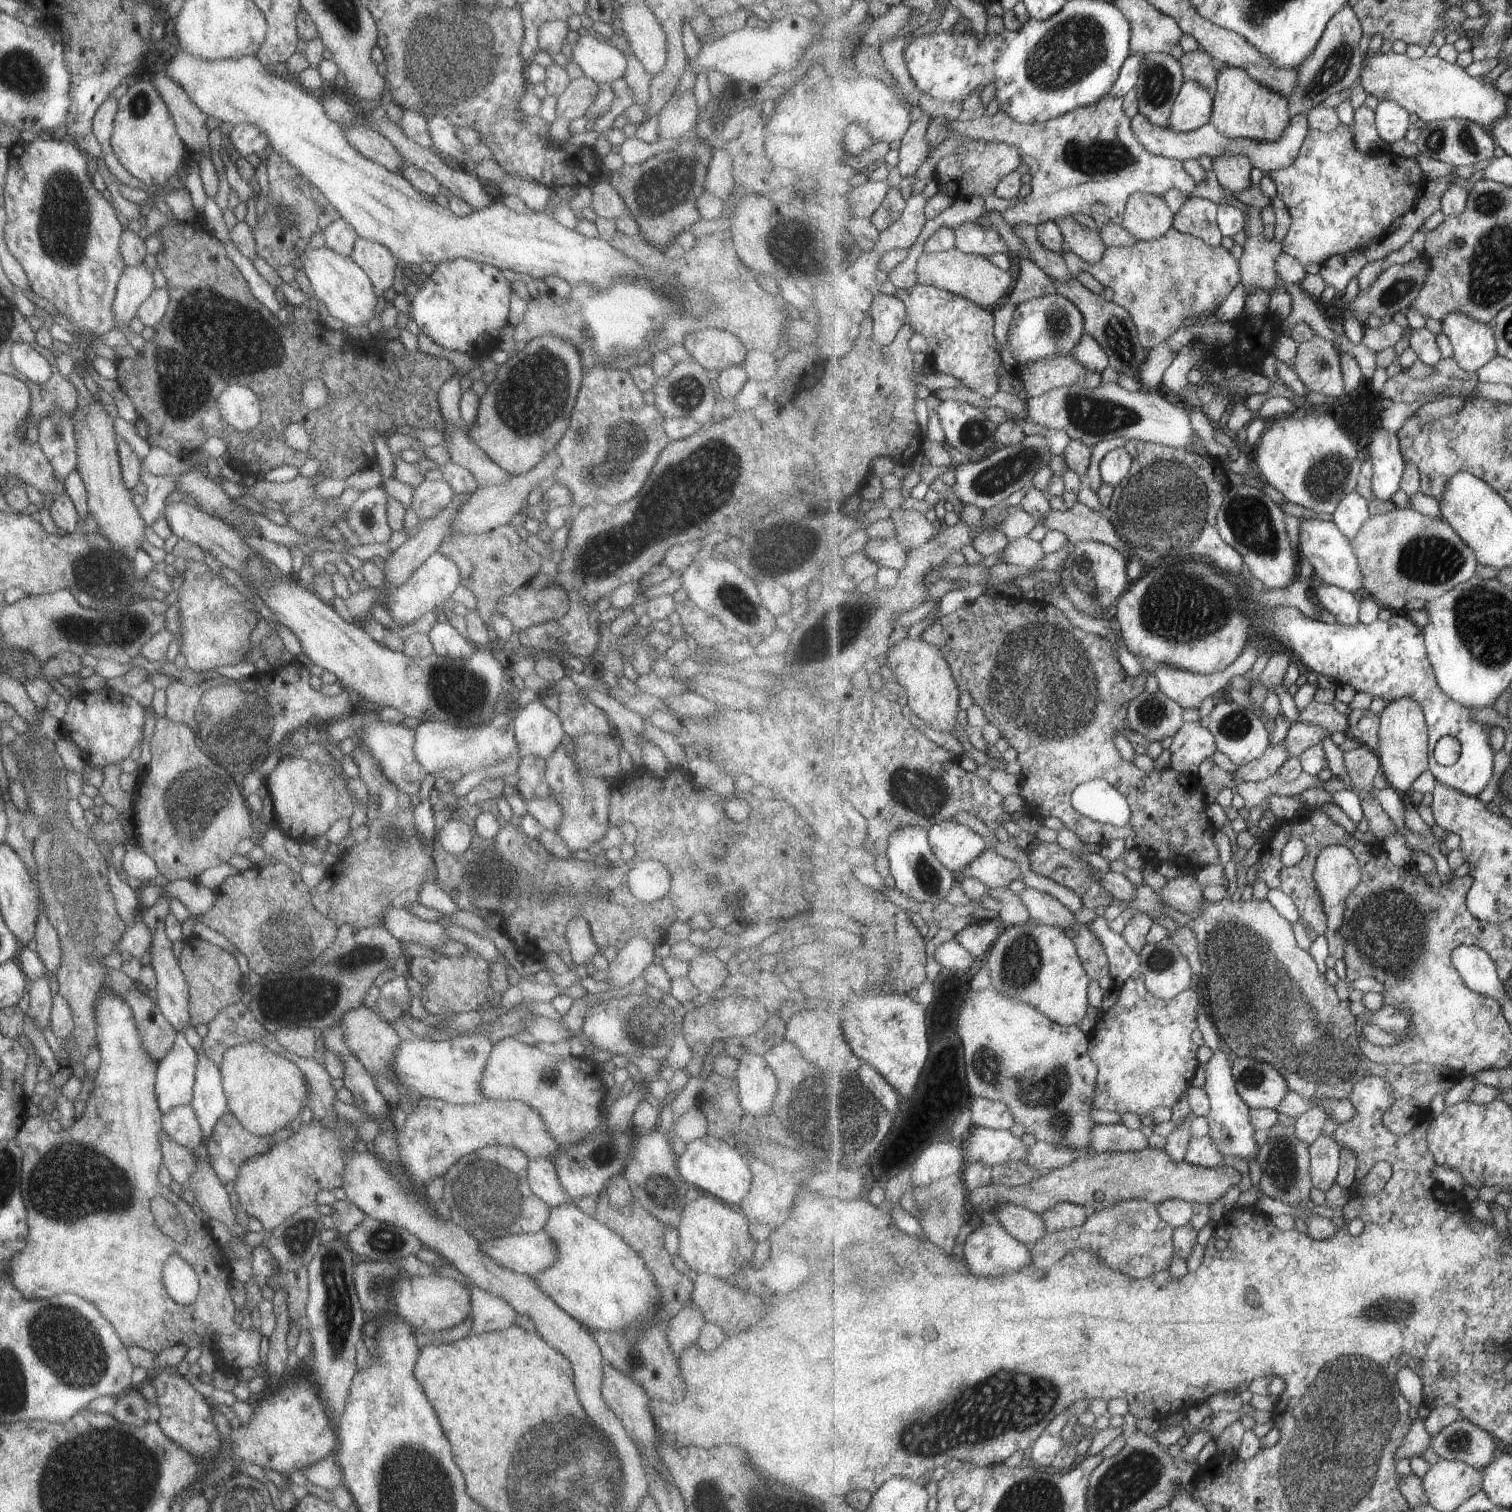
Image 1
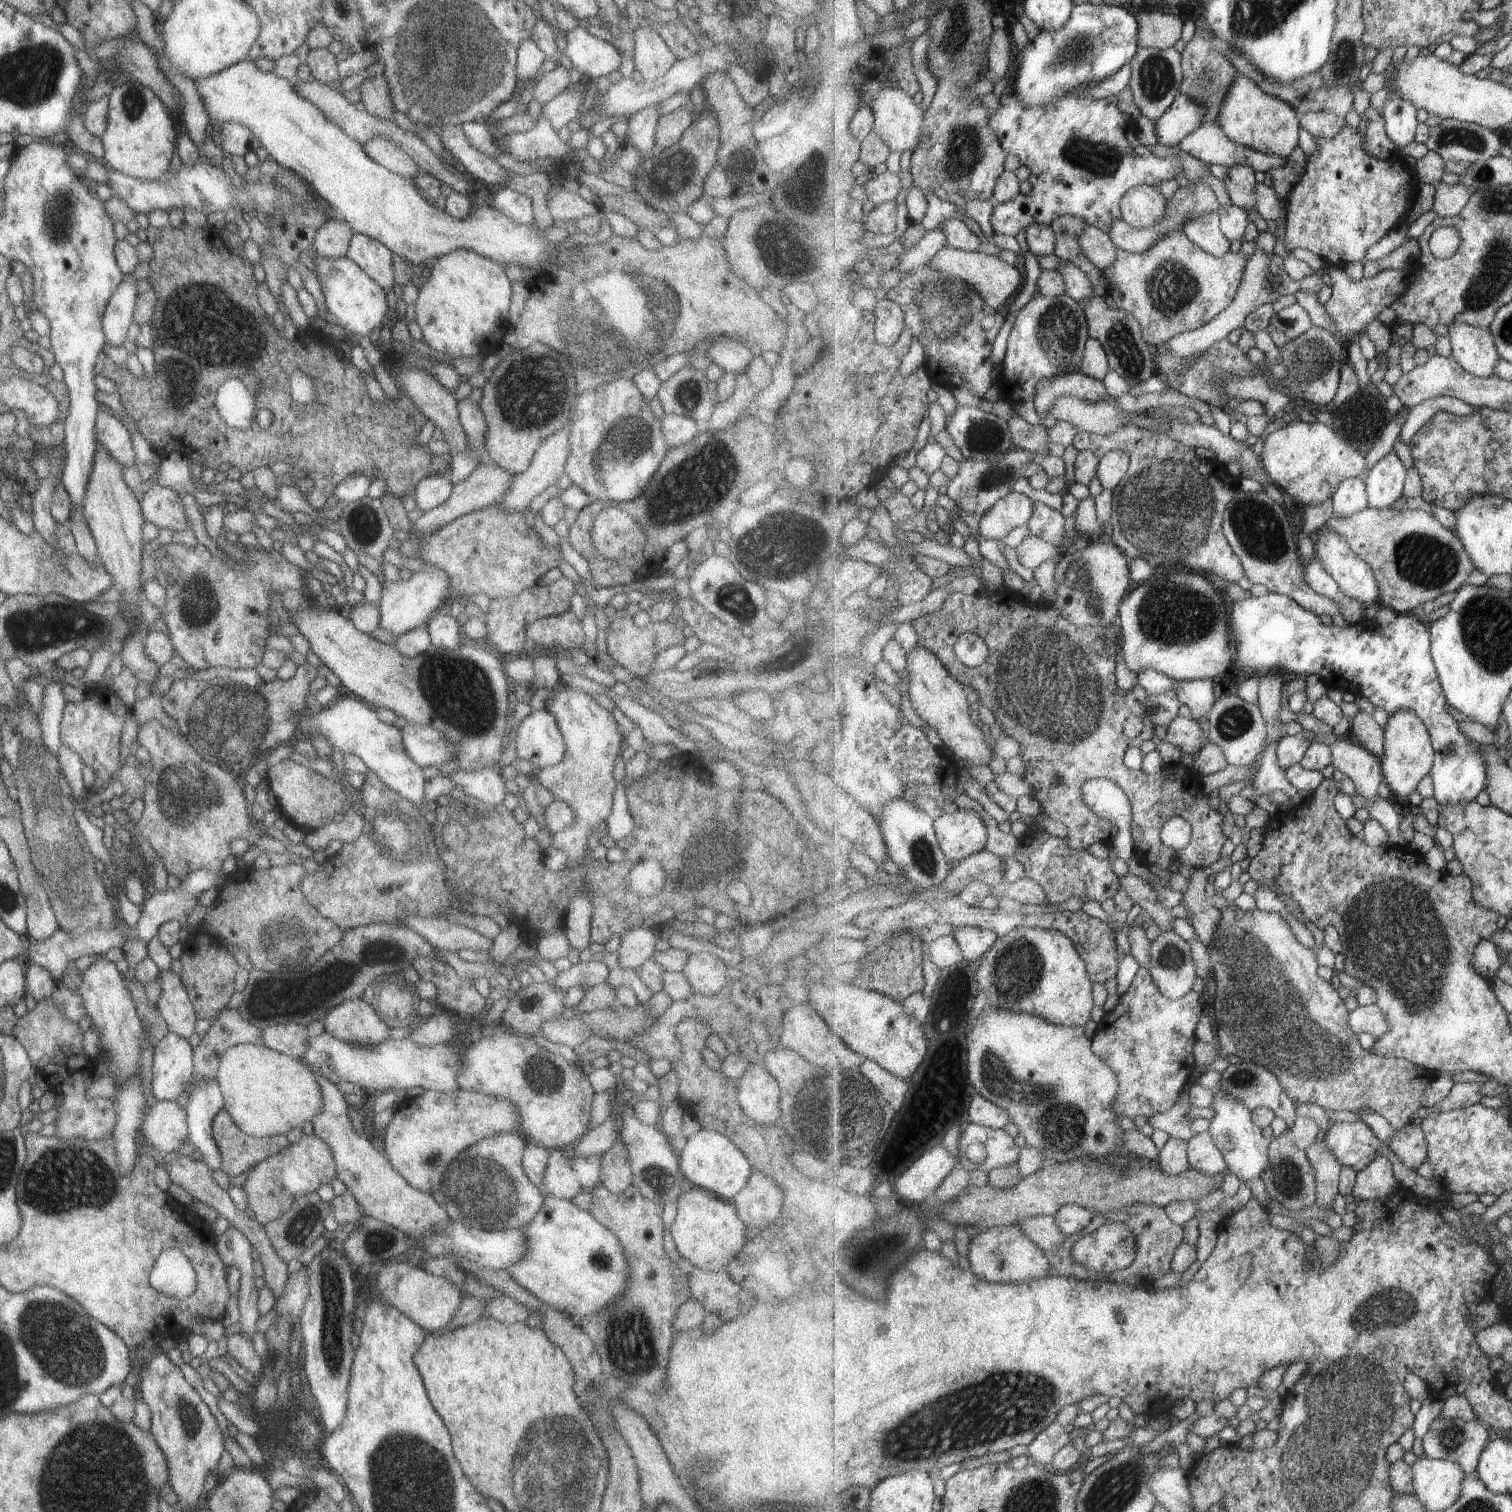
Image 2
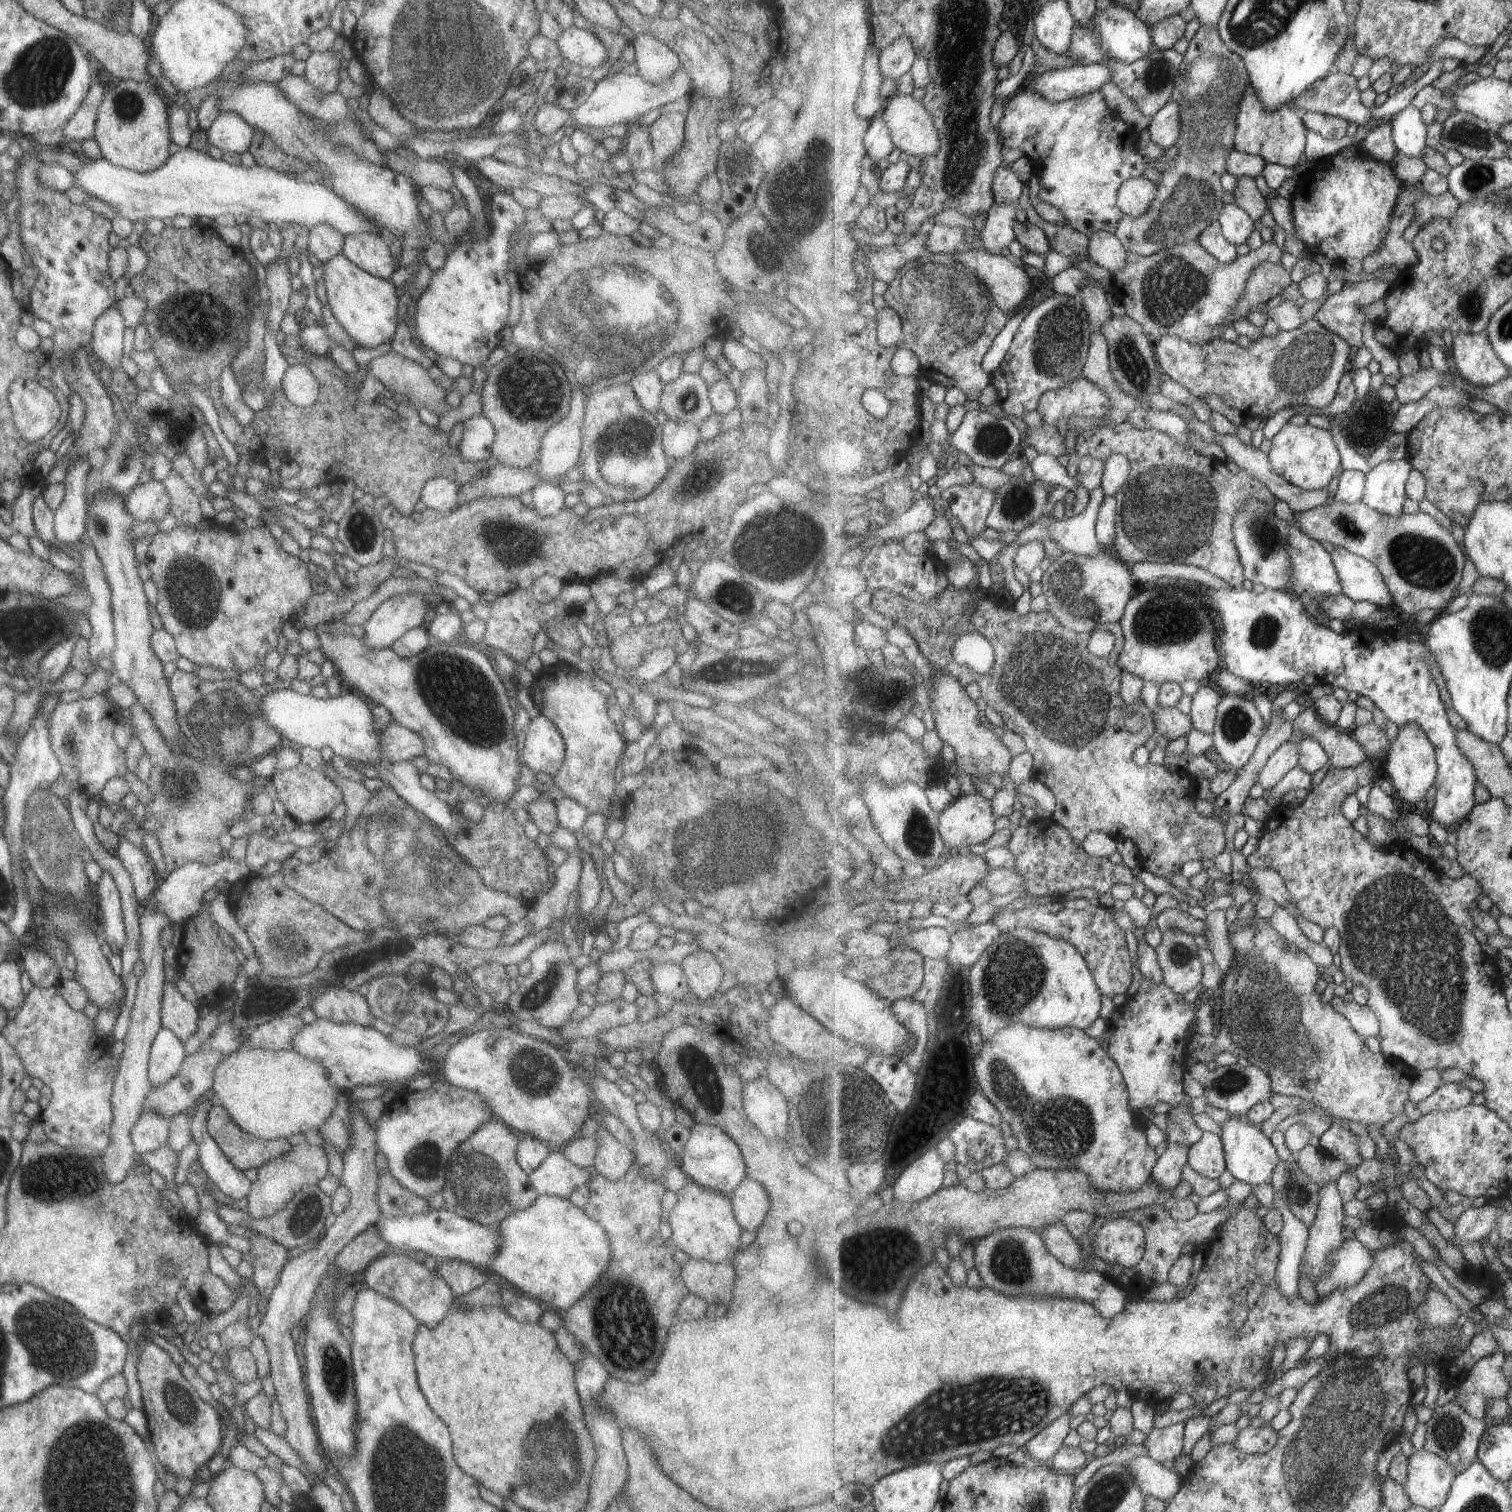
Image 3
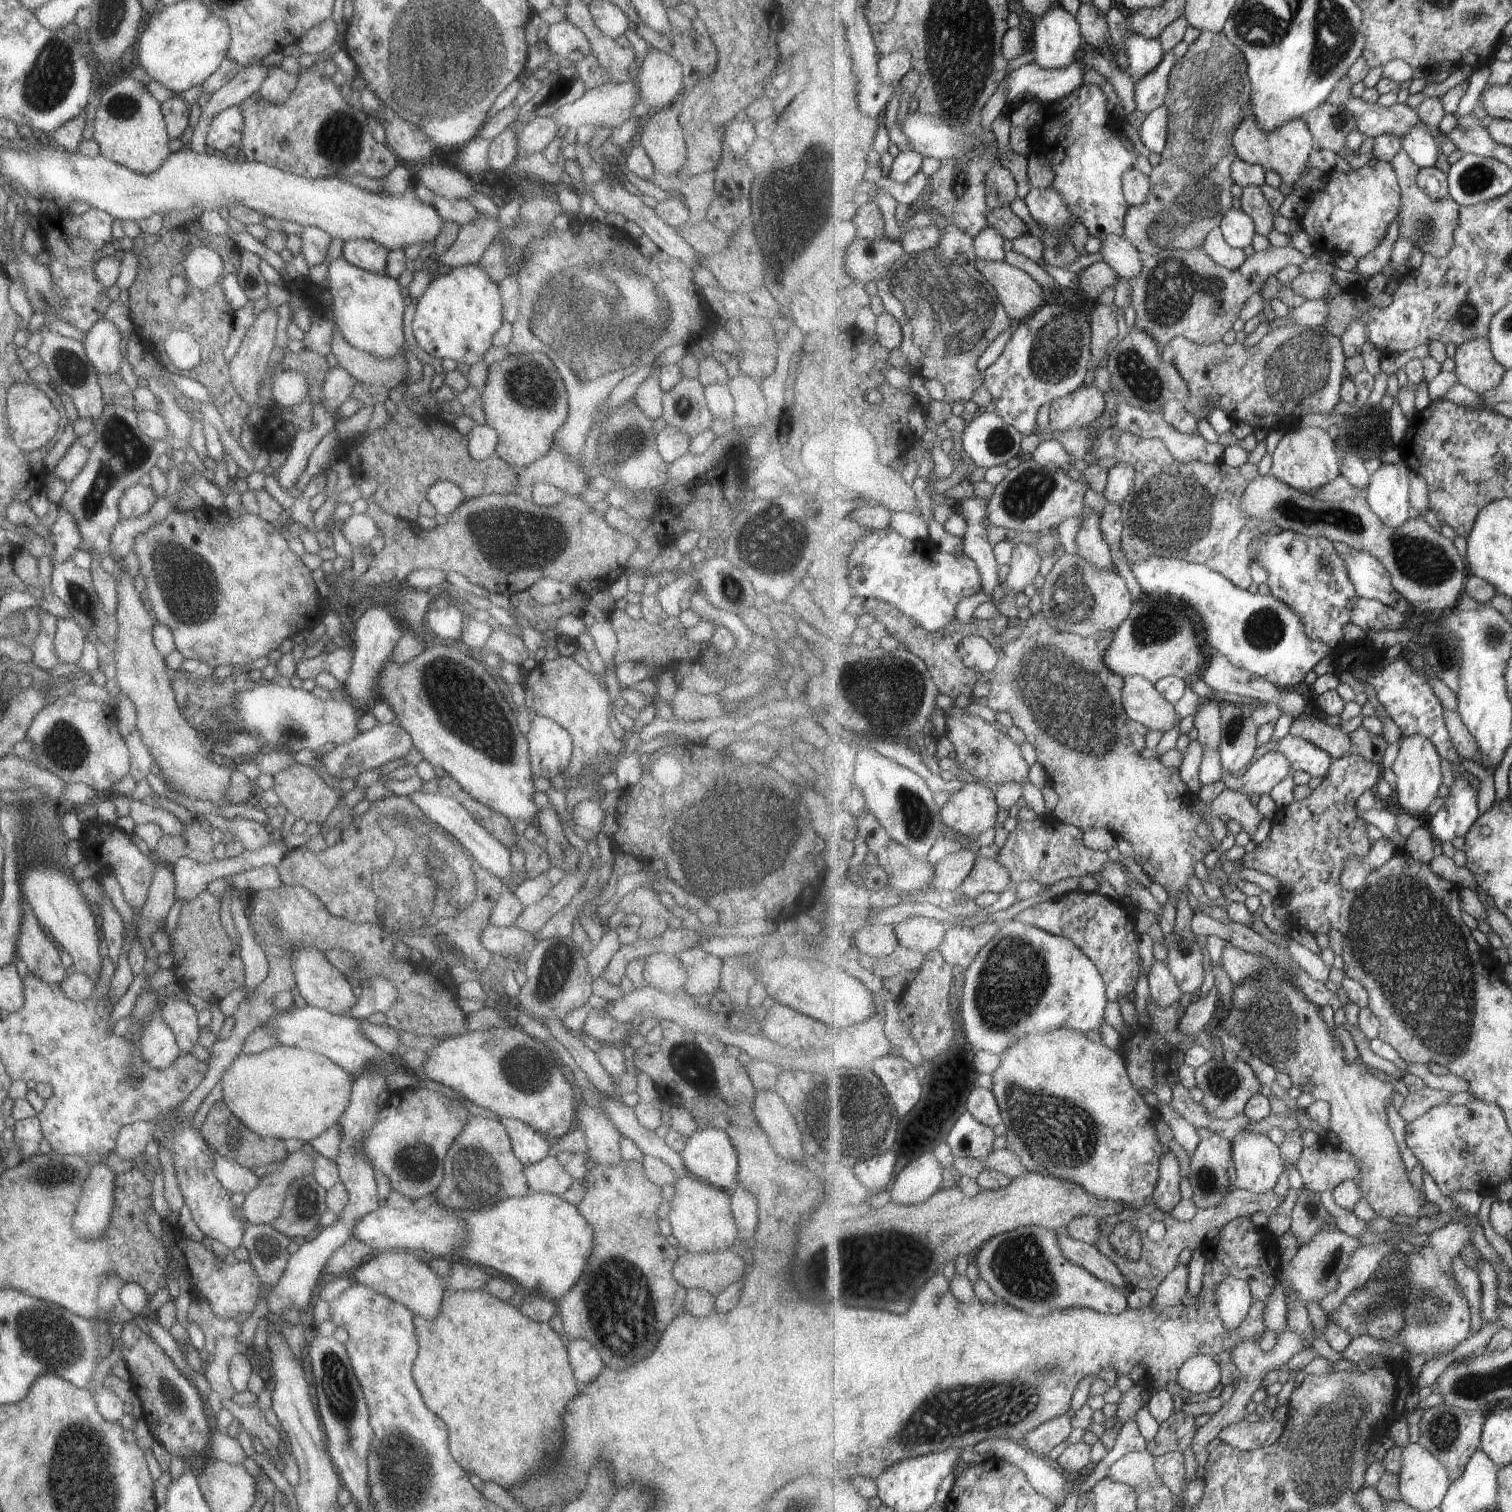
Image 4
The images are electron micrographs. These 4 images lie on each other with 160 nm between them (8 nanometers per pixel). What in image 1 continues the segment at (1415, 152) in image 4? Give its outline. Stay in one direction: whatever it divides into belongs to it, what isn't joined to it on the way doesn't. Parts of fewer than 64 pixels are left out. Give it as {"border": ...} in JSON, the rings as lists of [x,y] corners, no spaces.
{"border":[[[1380,101],[1374,111],[1379,134],[1386,143],[1405,138],[1411,124],[1411,113],[1404,106],[1395,101]]]}

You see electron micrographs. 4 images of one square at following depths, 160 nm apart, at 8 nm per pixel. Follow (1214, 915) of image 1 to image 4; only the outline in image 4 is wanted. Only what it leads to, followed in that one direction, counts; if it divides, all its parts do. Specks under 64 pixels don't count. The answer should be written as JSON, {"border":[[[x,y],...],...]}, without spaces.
{"border":[[[1271,962],[1267,968],[1248,978],[1239,984],[1234,984],[1232,1007],[1229,1012],[1221,1012],[1219,1016],[1225,1018],[1220,1031],[1220,1046],[1227,1051],[1237,1052],[1247,1047],[1252,1056],[1258,1056],[1262,1062],[1267,1063],[1279,1072],[1287,1074],[1291,1078],[1293,1086],[1300,1092],[1309,1093],[1317,1101],[1327,1101],[1331,1104],[1332,1117],[1330,1131],[1335,1131],[1342,1140],[1341,1148],[1352,1152],[1360,1162],[1362,1177],[1358,1185],[1364,1192],[1364,1198],[1369,1202],[1375,1214],[1379,1217],[1393,1218],[1395,1214],[1410,1216],[1420,1215],[1429,1200],[1425,1192],[1420,1193],[1409,1180],[1401,1150],[1395,1142],[1393,1130],[1389,1126],[1387,1108],[1391,1104],[1393,1092],[1395,1092],[1395,1080],[1385,1081],[1377,1078],[1371,1067],[1361,1057],[1351,1062],[1346,1057],[1346,1050],[1342,1045],[1341,1038],[1337,1034],[1337,1027],[1333,1033],[1329,1024],[1323,1020],[1320,1006],[1311,1002],[1310,998],[1293,981],[1288,981],[1280,975],[1280,970]]]}

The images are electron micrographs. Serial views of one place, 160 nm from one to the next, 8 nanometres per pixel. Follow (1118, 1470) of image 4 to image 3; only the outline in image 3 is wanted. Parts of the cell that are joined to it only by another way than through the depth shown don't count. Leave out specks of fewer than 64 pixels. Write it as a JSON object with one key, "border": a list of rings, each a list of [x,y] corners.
{"border":[[[1149,1456],[1132,1458],[1126,1466],[1146,1495],[1169,1504],[1181,1490],[1184,1477]]]}

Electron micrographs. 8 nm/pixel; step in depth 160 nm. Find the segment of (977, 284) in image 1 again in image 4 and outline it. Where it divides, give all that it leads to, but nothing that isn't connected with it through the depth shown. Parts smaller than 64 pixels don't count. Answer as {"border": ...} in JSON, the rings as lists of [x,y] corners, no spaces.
{"border":[[[979,257],[975,264],[992,284],[996,296],[1007,307],[1016,325],[1043,306],[1043,288],[1027,270],[1014,267],[1007,261],[988,261]]]}

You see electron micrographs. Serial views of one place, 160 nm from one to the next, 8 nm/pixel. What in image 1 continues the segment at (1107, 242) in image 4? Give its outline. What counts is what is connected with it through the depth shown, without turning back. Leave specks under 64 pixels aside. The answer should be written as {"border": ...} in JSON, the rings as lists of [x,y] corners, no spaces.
{"border":[[[1073,216],[1057,220],[1066,240],[1067,250],[1075,252],[1091,264],[1102,261],[1108,246],[1102,239],[1099,229],[1090,229]]]}

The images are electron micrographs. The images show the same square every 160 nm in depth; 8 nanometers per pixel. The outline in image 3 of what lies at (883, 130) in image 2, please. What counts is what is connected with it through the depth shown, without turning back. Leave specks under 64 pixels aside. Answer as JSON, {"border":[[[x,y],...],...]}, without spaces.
{"border":[[[897,93],[885,100],[886,107],[881,117],[890,127],[891,136],[896,148],[902,156],[915,155],[919,157],[935,156],[940,149],[940,134],[935,126],[933,115],[925,108],[921,100],[916,100],[913,96]]]}

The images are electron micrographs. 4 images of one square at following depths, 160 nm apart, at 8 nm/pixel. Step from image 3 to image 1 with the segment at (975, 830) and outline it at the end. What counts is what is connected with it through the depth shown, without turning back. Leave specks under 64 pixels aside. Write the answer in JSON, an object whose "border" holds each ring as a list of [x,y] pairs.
{"border":[[[955,820],[940,822],[928,833],[932,850],[951,872],[963,872],[988,850],[987,840]]]}

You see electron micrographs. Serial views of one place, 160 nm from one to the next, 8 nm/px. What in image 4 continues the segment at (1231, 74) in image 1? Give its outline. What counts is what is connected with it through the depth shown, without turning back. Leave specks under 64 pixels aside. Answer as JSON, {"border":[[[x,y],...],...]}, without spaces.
{"border":[[[1249,112],[1235,131],[1234,145],[1238,156],[1245,162],[1261,165],[1266,171],[1276,170],[1284,182],[1290,185],[1294,185],[1303,173],[1311,170],[1308,160],[1314,151],[1314,135],[1303,118],[1290,120],[1281,128],[1268,131],[1258,123],[1252,112]]]}

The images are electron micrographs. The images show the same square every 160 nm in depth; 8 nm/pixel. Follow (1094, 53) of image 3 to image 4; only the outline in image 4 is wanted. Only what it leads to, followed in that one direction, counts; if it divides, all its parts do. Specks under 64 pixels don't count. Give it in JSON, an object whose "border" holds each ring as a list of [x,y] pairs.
{"border":[[[1133,32],[1126,34],[1124,44],[1129,57],[1130,74],[1135,82],[1157,68],[1166,53],[1159,39]]]}

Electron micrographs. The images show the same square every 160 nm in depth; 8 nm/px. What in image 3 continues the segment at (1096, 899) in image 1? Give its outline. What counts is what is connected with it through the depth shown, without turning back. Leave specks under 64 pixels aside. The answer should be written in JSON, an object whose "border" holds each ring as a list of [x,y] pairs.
{"border":[[[1037,817],[1026,826],[1013,827],[1013,836],[1008,847],[1017,859],[1015,869],[1026,880],[1025,889],[1028,890],[1026,894],[1033,897],[1053,897],[1054,894],[1063,897],[1071,890],[1081,890],[1081,888],[1093,888],[1098,894],[1105,894],[1105,892],[1110,892],[1112,886],[1119,883],[1138,887],[1136,876],[1123,862],[1116,865],[1110,862],[1107,857],[1091,856],[1082,846],[1075,844],[1071,833],[1066,828],[1052,819]]]}

